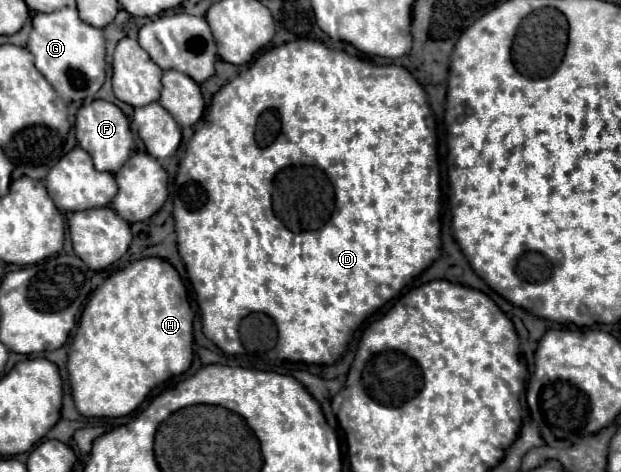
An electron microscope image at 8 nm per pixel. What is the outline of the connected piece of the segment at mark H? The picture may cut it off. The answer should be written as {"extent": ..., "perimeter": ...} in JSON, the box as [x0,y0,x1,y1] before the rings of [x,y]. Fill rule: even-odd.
{"extent":[68,257,194,417],"perimeter":[[[146,257],[110,275],[90,297],[82,311],[78,331],[68,353],[68,375],[76,409],[84,417],[124,417],[132,413],[148,393],[170,377],[182,375],[192,363],[194,311],[176,267],[160,257]]]}

